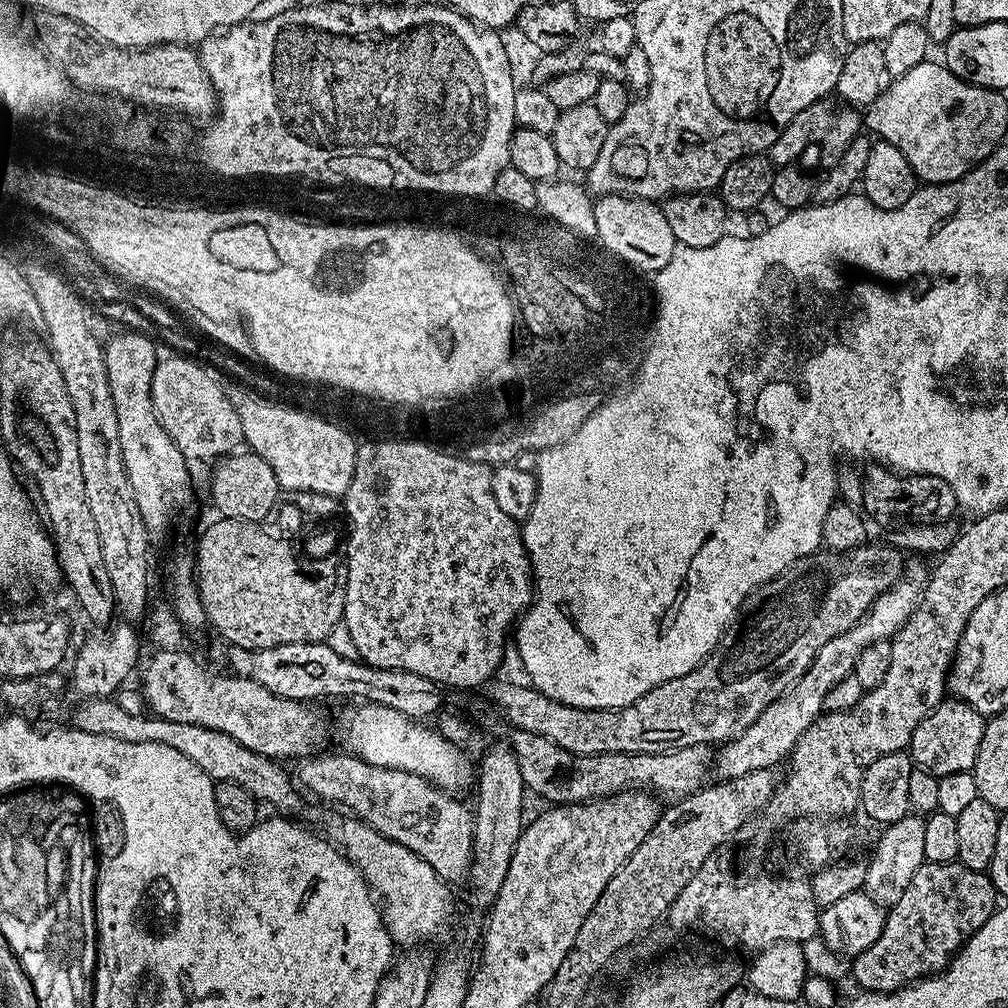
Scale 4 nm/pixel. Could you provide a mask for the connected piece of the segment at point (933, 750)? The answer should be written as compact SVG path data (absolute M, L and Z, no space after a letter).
M941 703L940 707L927 716L918 725L912 735L910 755L913 765L925 768L933 772L937 778L946 774L958 774L959 772L971 772L978 755L978 746L981 745L982 734L986 723L985 717L972 709L971 704Z

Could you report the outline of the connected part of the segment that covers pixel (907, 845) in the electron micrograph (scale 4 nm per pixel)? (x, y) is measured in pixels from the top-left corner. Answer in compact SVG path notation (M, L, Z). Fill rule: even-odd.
M915 814L903 816L898 822L887 825L883 832L874 852L874 859L867 861L867 869L865 874L865 882L863 891L869 896L870 903L889 904L895 906L906 892L906 888L910 886L910 882L917 879L926 862L926 842L928 840L928 824L927 819Z

